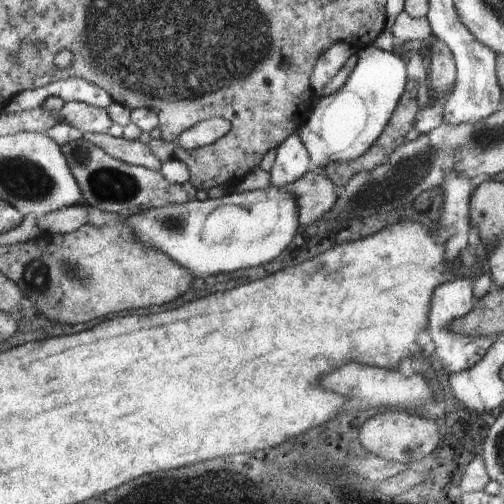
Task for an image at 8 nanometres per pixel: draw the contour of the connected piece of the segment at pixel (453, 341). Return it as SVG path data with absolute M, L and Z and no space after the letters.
M471 279L453 280L449 284L440 284L433 290L431 312L427 316L428 338L433 341L436 357L448 374L458 373L476 365L496 339L496 336L493 335L490 337L461 336L450 329L451 320L466 315L472 309L474 300Z

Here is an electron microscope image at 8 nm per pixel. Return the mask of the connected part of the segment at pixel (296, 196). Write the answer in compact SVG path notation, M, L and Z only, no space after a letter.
M315 170L305 172L297 180L280 187L280 191L292 196L301 230L325 215L337 195L334 184Z

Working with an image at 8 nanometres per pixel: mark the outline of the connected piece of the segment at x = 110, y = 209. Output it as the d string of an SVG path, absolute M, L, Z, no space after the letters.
M87 139L63 145L63 154L78 180L87 204L106 213L124 213L131 209L150 204L185 204L195 197L200 197L191 181L178 185L169 182L160 171L154 171L139 165L130 165L108 155L102 148Z

